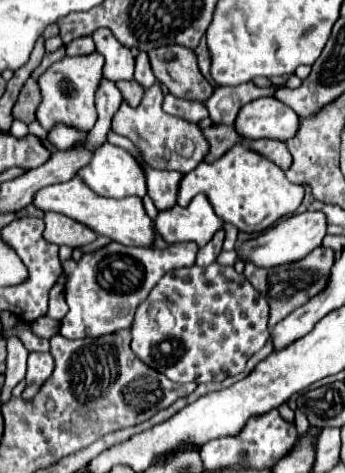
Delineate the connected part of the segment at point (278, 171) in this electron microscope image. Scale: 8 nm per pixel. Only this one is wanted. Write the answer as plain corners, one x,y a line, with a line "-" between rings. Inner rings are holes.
238,144
216,162
202,162
198,170
182,176
182,182
178,184
178,206
188,206
196,194
206,194
214,212
224,222
234,224
242,232
258,234
274,226
280,218
298,210
304,198
304,186
292,184
282,168
278,168
266,156

